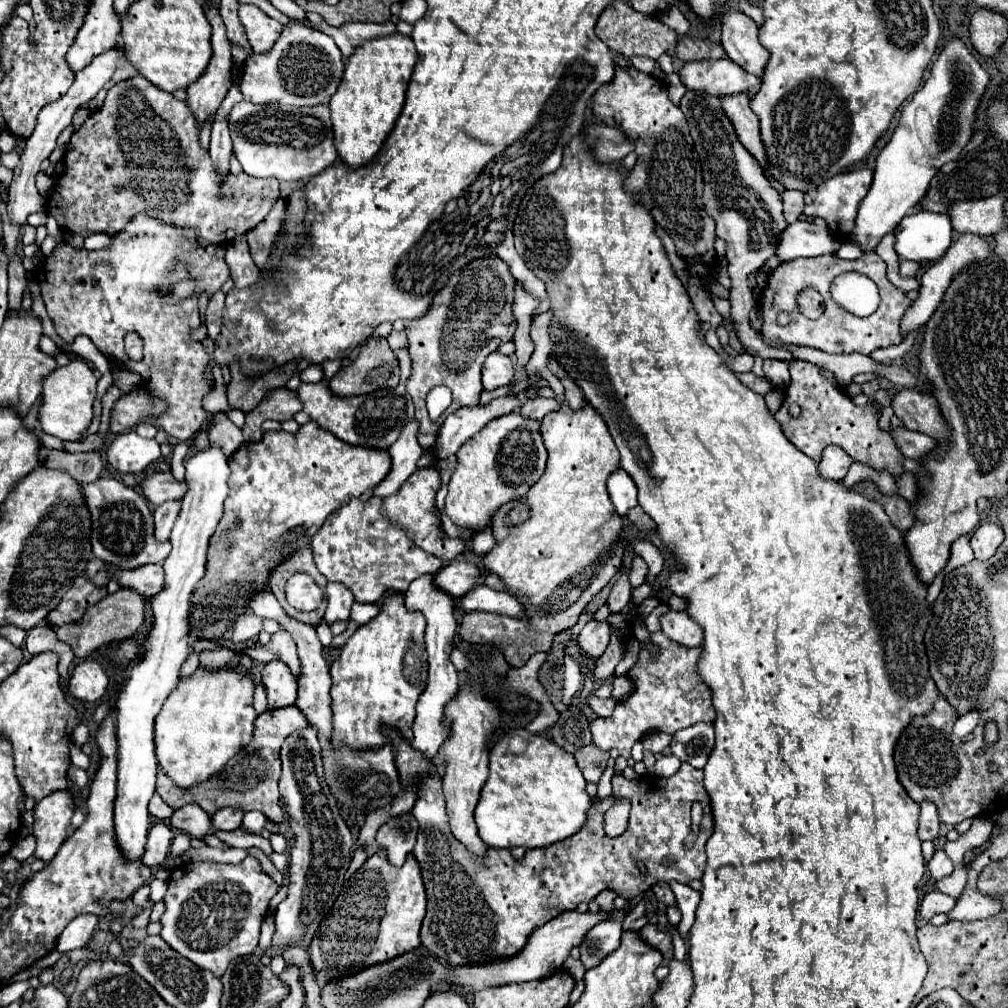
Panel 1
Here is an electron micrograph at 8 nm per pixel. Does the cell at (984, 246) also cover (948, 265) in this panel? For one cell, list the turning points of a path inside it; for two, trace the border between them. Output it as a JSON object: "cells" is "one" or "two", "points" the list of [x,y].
{"cells":"one","points":[[965,251]]}

